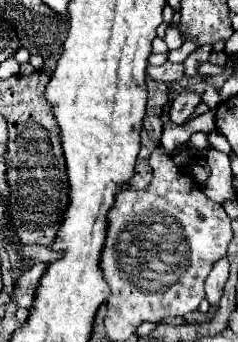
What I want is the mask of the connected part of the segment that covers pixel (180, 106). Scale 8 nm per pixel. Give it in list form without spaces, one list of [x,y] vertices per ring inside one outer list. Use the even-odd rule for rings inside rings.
[[[186,89],[186,91],[178,93],[174,97],[174,103],[172,103],[172,109],[170,109],[170,119],[174,123],[182,125],[182,121],[186,121],[194,113],[194,109],[200,101],[202,101],[202,95],[198,91],[188,91]]]

